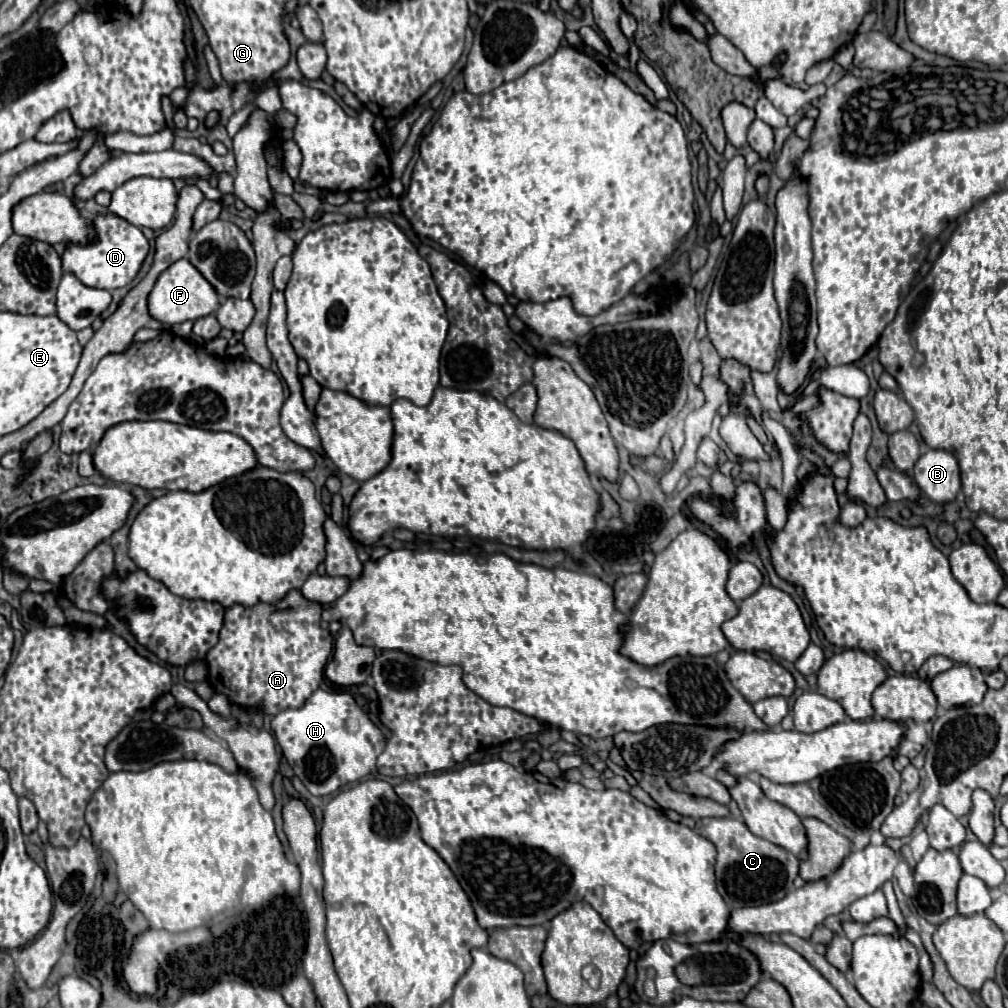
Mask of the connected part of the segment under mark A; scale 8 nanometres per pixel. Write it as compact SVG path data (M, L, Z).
M291 590L279 604L257 604L253 608L231 606L225 610L225 624L219 634L219 642L207 654L209 684L215 692L225 694L231 702L241 706L259 706L265 714L277 714L285 708L301 708L305 700L323 682L325 662L333 652L331 636L319 626L321 604L309 602L299 590Z

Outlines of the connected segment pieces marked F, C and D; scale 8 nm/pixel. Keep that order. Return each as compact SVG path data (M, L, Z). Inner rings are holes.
M181 258L175 264L171 264L159 278L155 288L149 294L149 314L163 322L163 324L181 324L185 320L197 320L203 316L213 314L221 306L221 298L213 286L203 278L203 274L187 260Z
M701 818L695 824L695 832L711 840L717 848L717 890L731 908L775 902L793 890L793 880L799 874L799 858L781 846L751 834L743 822L733 818ZM739 888L745 892L739 892Z
M115 214L97 216L95 230L97 230L97 240L93 244L87 244L87 246L69 244L67 246L65 254L61 256L63 270L75 274L85 286L105 288L105 290L115 290L115 288L127 286L137 276L143 260L149 254L147 238L143 236L143 232L137 226L125 222L123 218L119 218Z

